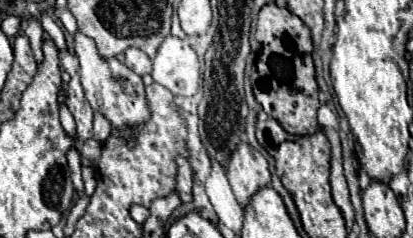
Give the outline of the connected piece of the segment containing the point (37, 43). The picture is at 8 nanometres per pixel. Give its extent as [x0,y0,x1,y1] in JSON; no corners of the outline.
[25,17,44,64]

